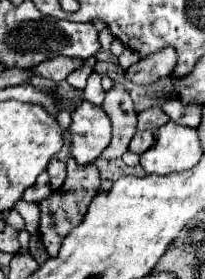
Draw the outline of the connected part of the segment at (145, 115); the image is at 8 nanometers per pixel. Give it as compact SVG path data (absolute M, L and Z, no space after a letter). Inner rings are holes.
M153 106L153 108L145 108L143 112L139 112L137 116L137 130L151 130L155 132L159 126L163 126L165 122L169 122L169 116L159 108L159 106Z

